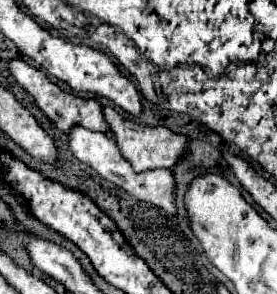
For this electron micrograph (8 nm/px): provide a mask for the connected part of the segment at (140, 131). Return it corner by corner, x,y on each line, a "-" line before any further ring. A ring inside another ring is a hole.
104,107
102,109
104,117
106,117
106,123
110,127
110,133
114,135
116,139
116,145
120,149
120,153
124,155
124,159
134,167
134,171
148,171
148,169
158,169
158,167
164,167
164,169
172,169
176,165
176,161
180,159
182,151
184,151
184,143
186,143
186,137
184,135
178,135
174,131
168,131
166,127
162,125
156,125
156,127
150,127
150,125
140,125
136,123
134,119
128,119
124,115
120,115
114,107

